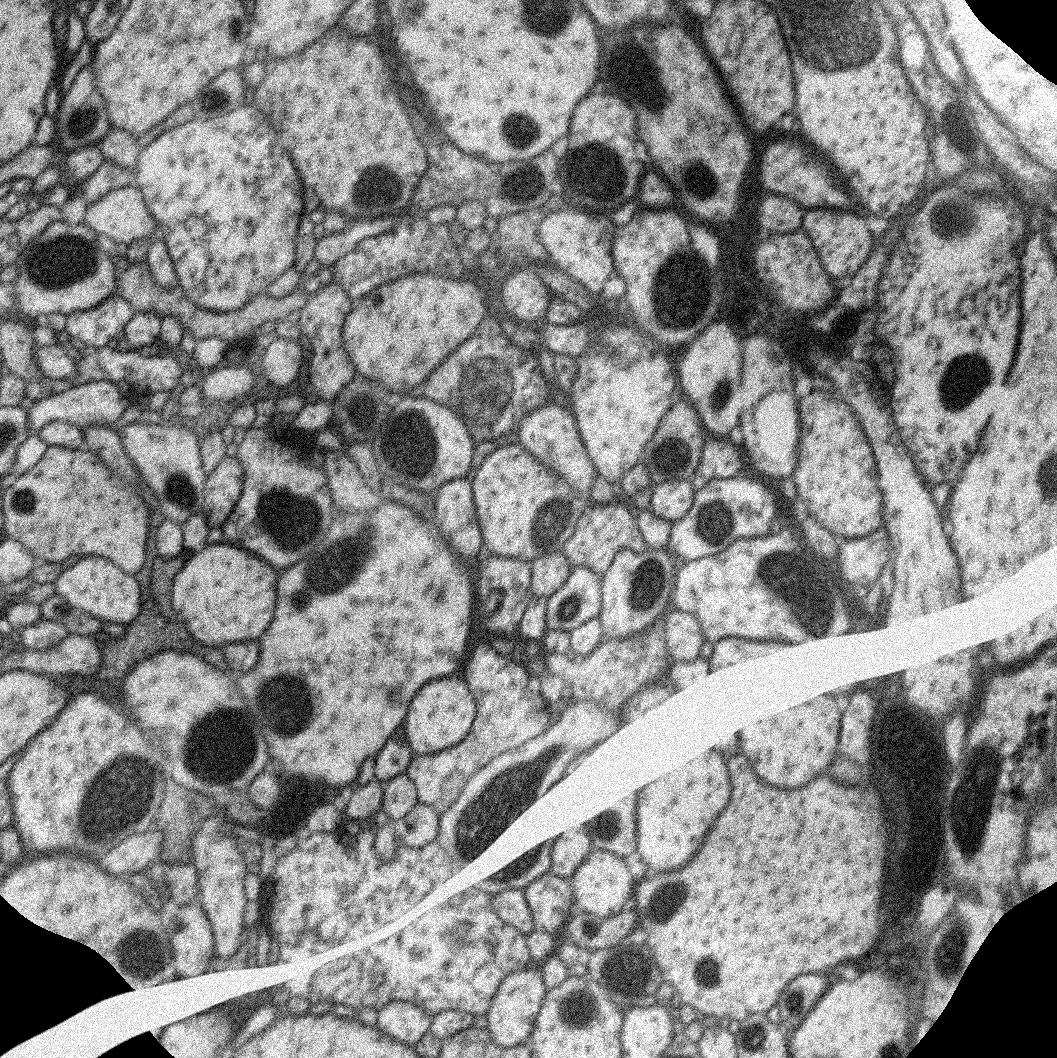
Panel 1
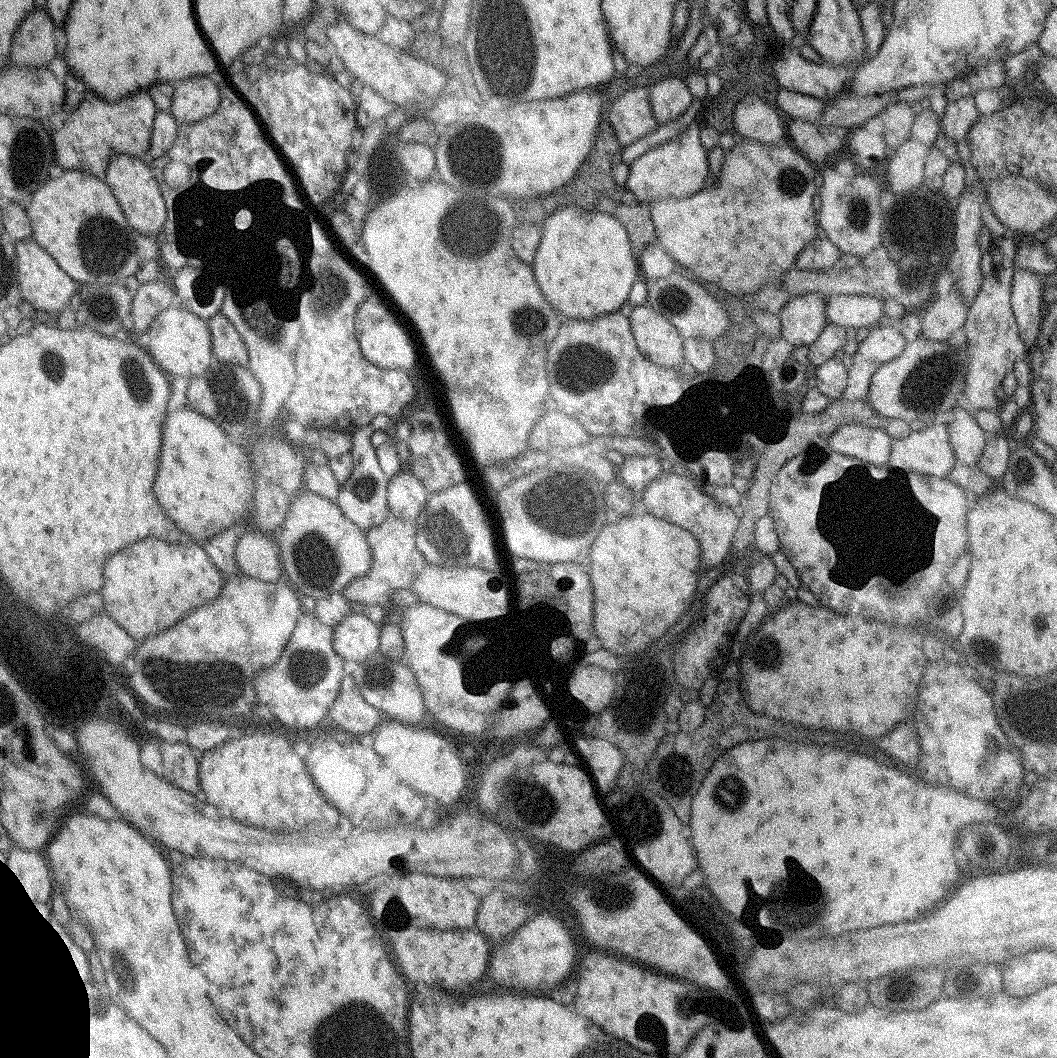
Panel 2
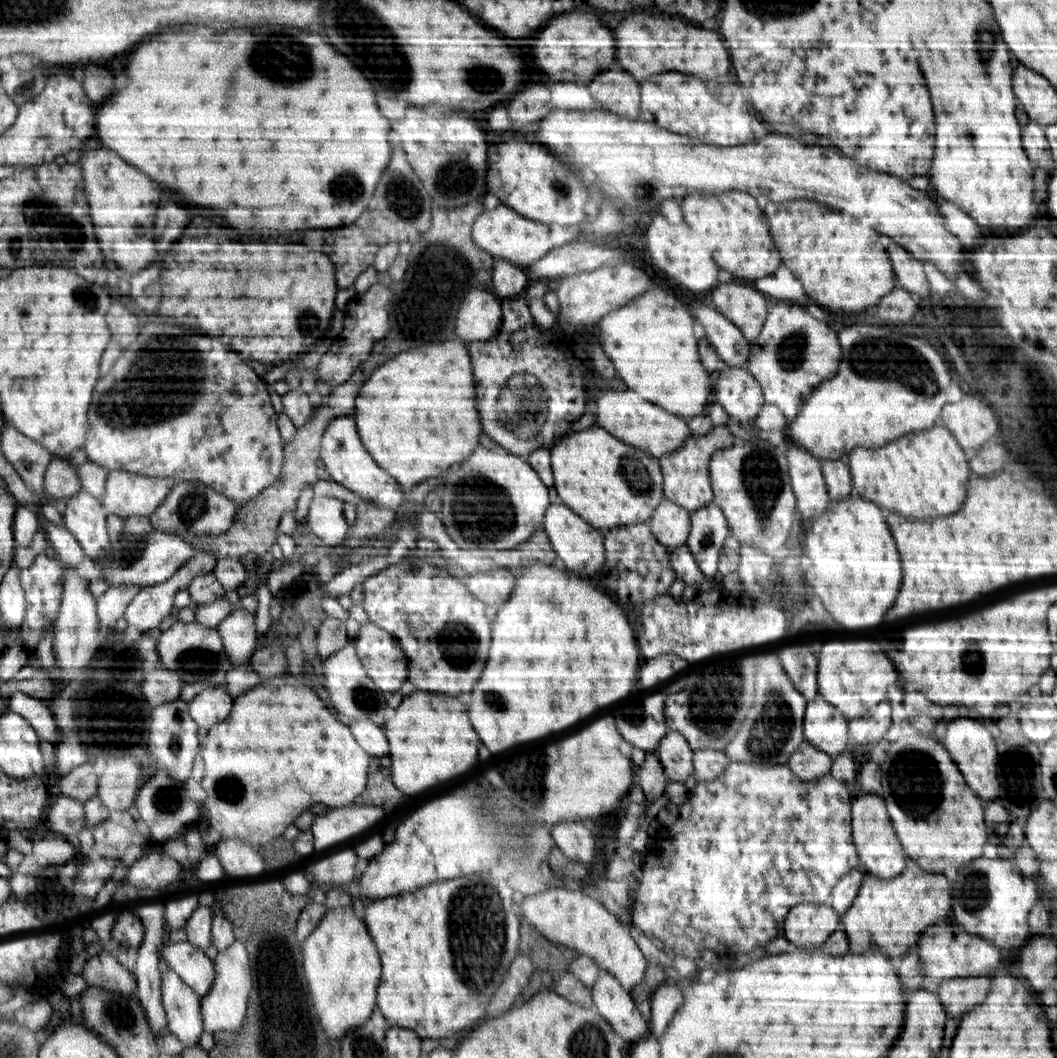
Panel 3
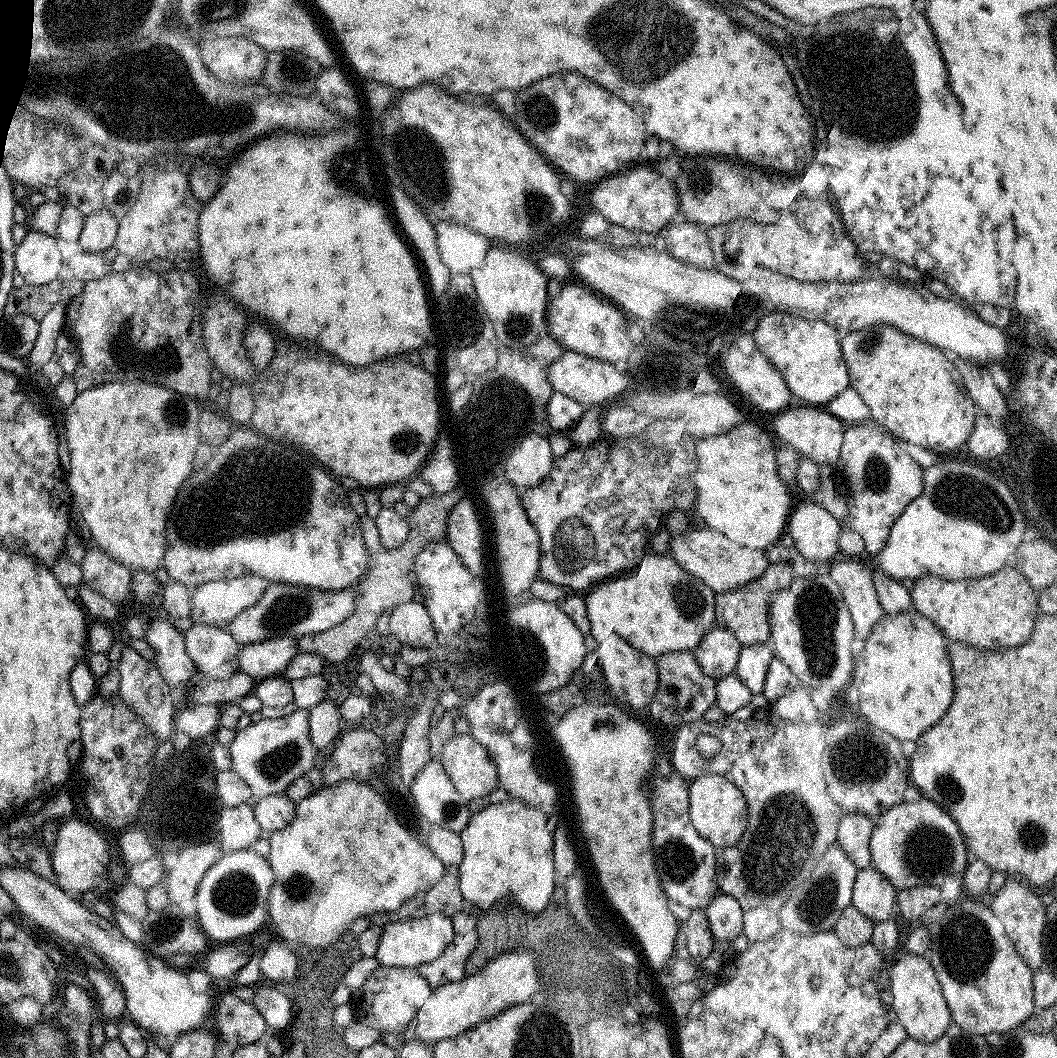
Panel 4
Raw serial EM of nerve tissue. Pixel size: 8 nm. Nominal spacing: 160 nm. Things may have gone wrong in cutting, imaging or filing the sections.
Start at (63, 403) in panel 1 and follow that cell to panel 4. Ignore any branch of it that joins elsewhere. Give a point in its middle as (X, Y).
(325, 717)

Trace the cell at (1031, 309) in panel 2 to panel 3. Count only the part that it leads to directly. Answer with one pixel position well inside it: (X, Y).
(12, 603)

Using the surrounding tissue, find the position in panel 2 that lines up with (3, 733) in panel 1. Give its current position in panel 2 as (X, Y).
(630, 9)

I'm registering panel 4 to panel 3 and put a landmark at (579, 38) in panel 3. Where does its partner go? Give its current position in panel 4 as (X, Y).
(661, 182)

